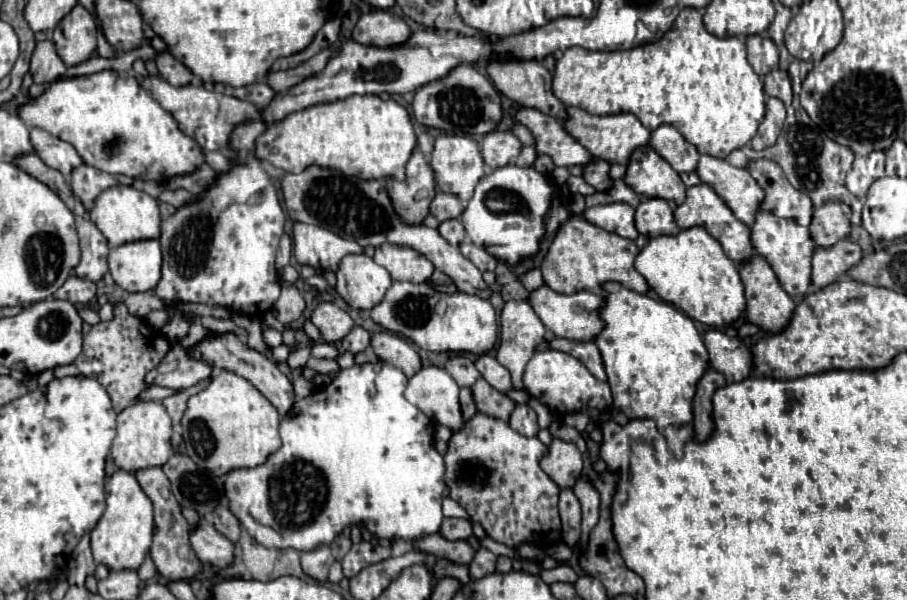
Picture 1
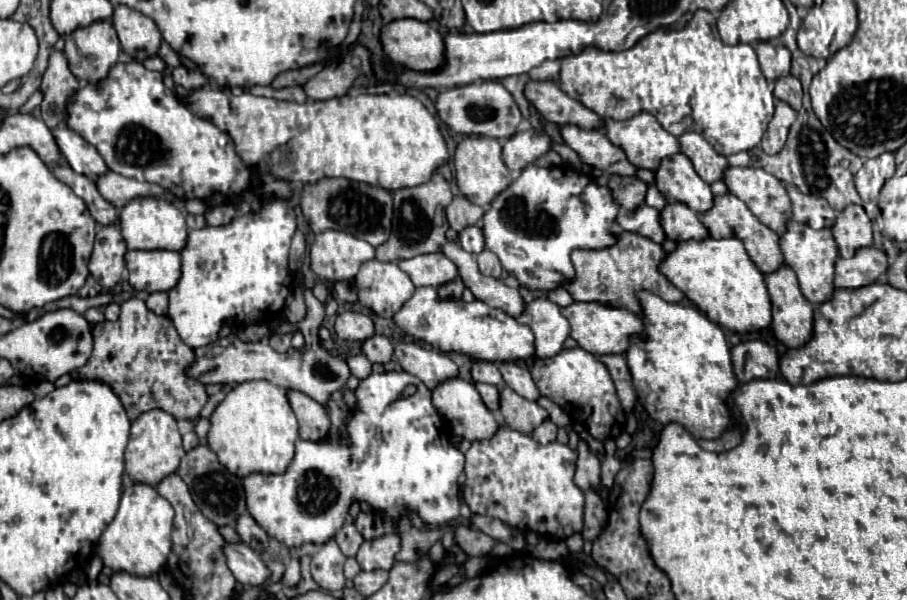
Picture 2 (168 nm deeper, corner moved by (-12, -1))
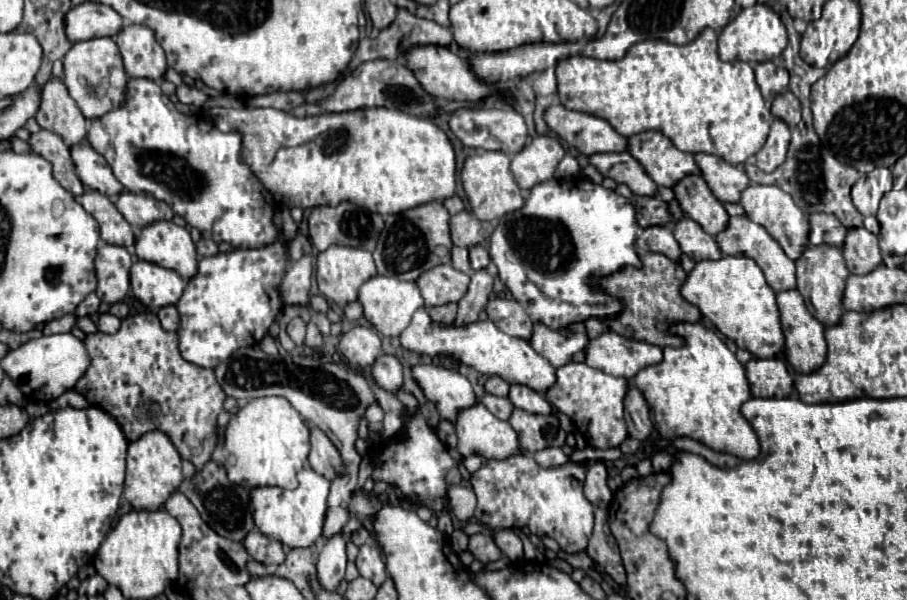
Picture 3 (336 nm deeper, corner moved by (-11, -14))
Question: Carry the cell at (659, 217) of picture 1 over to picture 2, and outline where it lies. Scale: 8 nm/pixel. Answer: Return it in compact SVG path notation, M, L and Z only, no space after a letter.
M682 202L666 204L662 210L662 226L666 230L666 236L674 242L708 238L708 228L700 222L698 214Z

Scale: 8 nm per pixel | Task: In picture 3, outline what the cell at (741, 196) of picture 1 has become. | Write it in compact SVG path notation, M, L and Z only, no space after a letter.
M749 185L743 191L739 205L745 209L745 215L753 223L763 225L767 229L767 233L783 247L789 259L797 259L803 253L805 245L809 243L809 223L805 213L791 199L791 195L787 195L783 189L775 185Z

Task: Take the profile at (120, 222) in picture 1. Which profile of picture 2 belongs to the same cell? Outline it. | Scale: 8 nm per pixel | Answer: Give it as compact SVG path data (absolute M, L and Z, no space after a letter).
M136 198L120 210L120 228L128 250L176 250L186 246L188 226L184 214L170 202L158 198Z

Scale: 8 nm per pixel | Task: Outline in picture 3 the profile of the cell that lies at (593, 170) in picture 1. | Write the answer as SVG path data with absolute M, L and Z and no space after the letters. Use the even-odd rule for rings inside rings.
M617 185L619 195L631 199L631 203L635 203L635 211L637 211L637 223L641 227L651 227L651 225L665 225L671 215L669 215L669 209L667 209L667 203L657 199L657 197L641 197L641 195L635 195L631 193L625 185ZM645 205L645 207L643 207ZM643 213L645 213L645 223L643 223Z

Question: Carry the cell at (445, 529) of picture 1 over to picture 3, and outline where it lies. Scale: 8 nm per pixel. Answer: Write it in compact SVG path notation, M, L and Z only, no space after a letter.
M503 529L503 531L497 531L493 539L495 539L495 545L503 551L503 555L507 555L511 561L523 559L523 543L517 533Z

